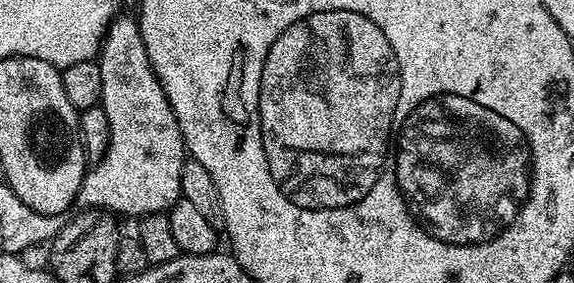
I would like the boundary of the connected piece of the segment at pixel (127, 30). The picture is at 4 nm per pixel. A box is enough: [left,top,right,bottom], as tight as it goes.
[78,17,188,215]

